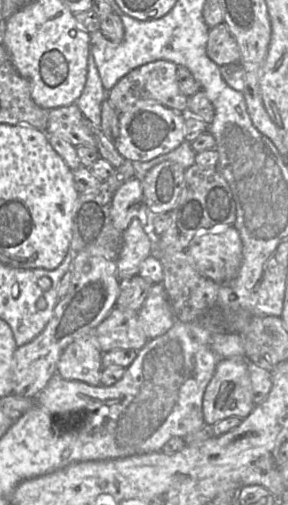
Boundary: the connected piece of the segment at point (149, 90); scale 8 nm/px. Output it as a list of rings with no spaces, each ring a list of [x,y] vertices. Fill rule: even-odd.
[[[156,60],[154,62],[150,62],[138,68],[135,68],[129,73],[127,73],[124,77],[122,77],[109,91],[107,100],[102,104],[100,126],[102,126],[102,129],[105,135],[111,140],[114,139],[118,134],[119,114],[123,111],[123,109],[141,100],[154,100],[176,112],[180,112],[180,113],[183,112],[187,114],[186,109],[187,109],[187,102],[189,97],[182,94],[179,89],[179,86],[177,83],[177,69],[178,69],[178,66],[171,61]]]

